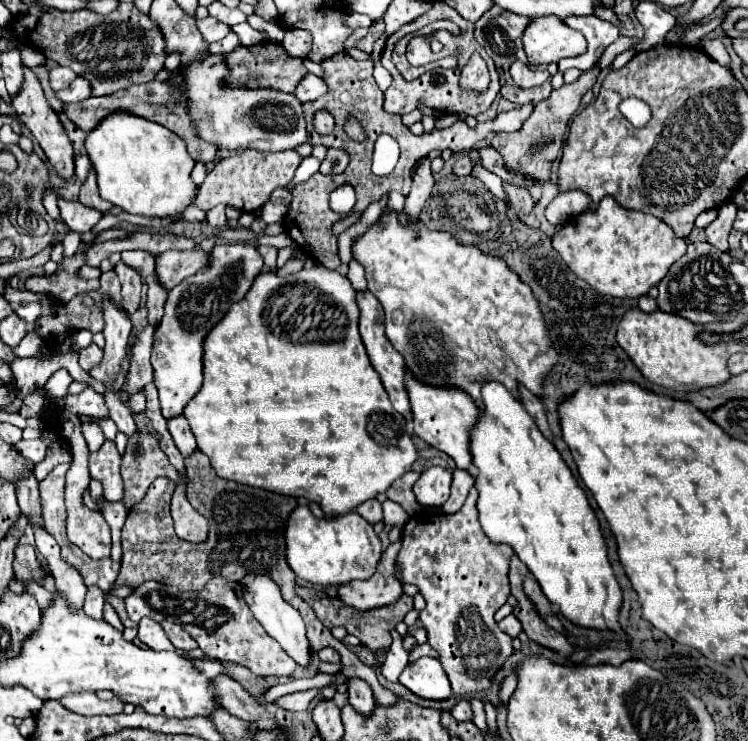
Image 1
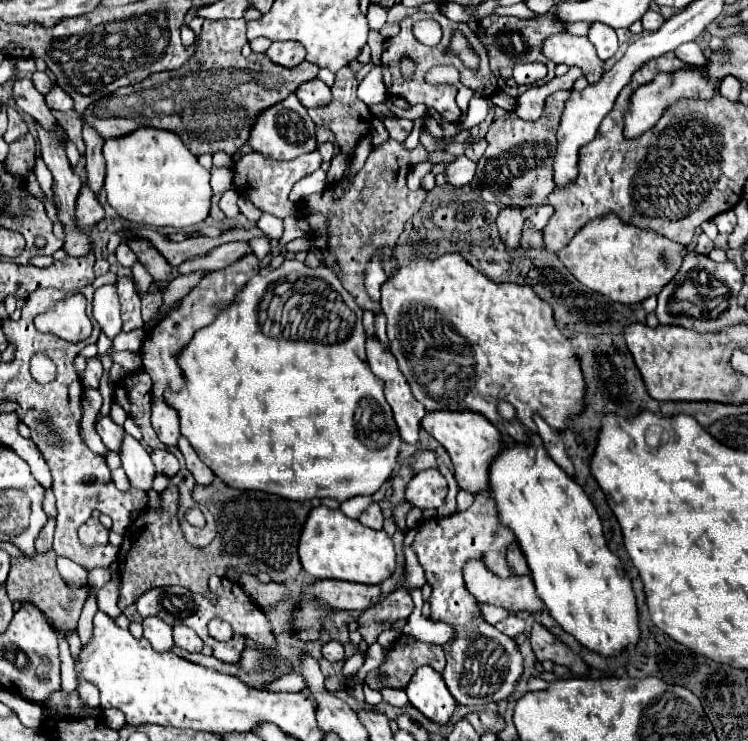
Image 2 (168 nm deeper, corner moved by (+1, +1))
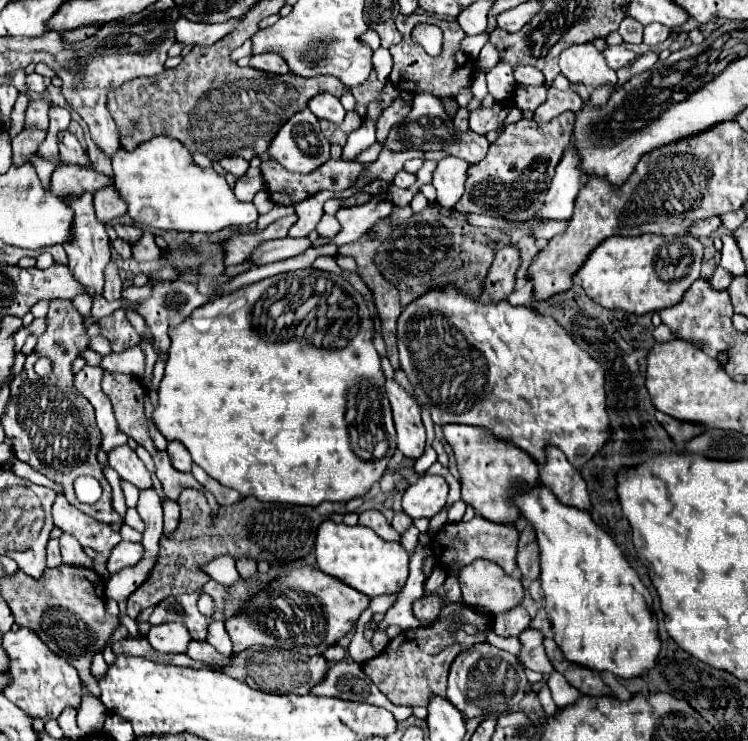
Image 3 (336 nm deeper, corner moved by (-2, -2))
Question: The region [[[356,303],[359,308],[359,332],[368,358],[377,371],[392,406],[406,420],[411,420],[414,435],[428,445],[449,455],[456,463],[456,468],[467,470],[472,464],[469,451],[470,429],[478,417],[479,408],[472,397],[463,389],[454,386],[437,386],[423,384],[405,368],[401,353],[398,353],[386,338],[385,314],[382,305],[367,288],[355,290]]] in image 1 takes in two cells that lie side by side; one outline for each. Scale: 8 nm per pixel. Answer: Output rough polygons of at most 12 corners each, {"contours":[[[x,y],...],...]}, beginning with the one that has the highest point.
{"contours":[[[355,290],[359,332],[395,411],[411,420],[405,362],[386,338],[382,305]],[[404,384],[414,435],[472,464],[470,429],[479,412],[454,386]]]}

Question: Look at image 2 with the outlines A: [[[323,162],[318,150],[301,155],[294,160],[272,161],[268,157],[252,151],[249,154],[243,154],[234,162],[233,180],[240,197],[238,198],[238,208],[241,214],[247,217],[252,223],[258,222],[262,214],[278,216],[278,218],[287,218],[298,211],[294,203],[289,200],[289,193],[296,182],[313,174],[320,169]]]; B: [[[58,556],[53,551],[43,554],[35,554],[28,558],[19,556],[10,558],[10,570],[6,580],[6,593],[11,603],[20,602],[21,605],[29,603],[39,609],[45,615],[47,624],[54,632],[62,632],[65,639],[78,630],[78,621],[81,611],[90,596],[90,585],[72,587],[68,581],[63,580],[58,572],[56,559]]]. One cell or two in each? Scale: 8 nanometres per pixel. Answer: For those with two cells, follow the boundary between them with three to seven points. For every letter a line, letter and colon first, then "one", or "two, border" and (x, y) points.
A: two, border (240, 196), (242, 195), (264, 212)
B: one

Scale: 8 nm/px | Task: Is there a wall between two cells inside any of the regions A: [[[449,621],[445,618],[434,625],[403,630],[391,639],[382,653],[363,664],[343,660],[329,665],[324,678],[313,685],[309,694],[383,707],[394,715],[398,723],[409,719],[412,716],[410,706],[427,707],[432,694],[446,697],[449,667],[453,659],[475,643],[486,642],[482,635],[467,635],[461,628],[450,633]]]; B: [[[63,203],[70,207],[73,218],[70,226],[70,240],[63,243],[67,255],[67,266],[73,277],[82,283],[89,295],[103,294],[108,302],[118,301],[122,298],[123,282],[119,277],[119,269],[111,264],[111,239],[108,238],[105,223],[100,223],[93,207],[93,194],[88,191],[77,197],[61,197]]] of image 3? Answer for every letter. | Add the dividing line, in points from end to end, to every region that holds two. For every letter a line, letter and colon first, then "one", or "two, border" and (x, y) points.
A: two, border (362, 664), (363, 672), (390, 700), (395, 704), (409, 706)
B: two, border (110, 263), (104, 269), (103, 293)

